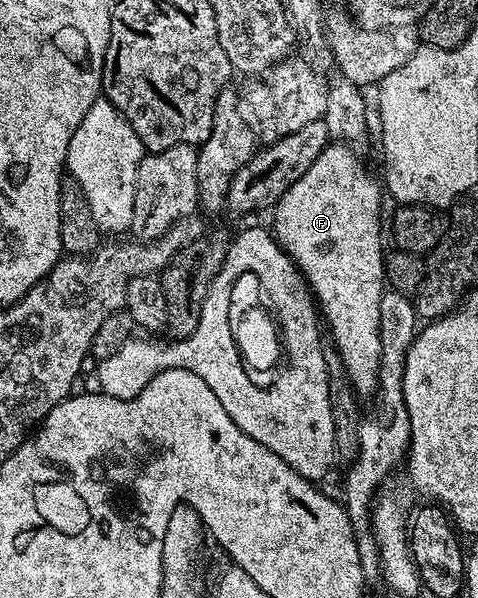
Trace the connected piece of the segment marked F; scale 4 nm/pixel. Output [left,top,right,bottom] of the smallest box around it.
[270,143,386,395]

